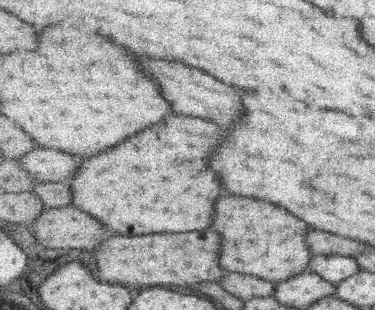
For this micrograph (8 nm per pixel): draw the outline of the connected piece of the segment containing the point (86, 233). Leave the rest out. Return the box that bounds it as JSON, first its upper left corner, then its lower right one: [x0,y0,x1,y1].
[28,205,105,250]

